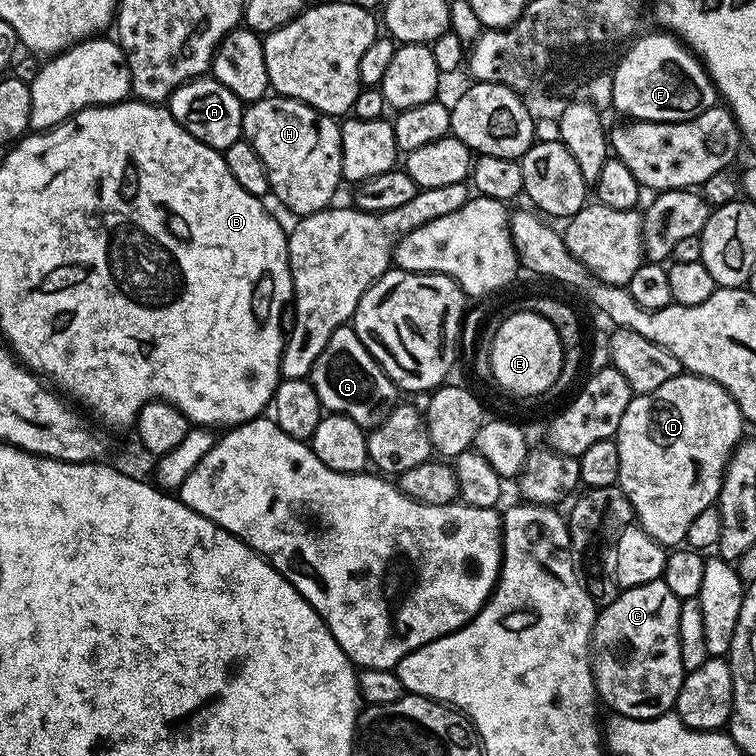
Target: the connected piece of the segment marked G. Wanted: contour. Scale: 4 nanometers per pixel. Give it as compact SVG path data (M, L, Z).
M350 326L339 328L334 330L334 334L330 334L330 342L326 342L322 354L318 354L314 362L310 379L320 399L321 409L354 418L354 422L358 422L358 426L365 430L381 424L398 403L395 382L384 373L370 350L362 346L362 338L358 338L358 334Z

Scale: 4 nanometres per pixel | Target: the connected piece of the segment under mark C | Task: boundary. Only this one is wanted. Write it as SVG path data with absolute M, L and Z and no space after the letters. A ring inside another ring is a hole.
M663 578L654 582L646 582L642 586L634 586L633 588L625 588L614 598L614 602L610 602L610 606L600 608L596 613L596 625L592 627L592 676L596 680L596 694L601 701L604 700L612 707L611 711L618 716L626 718L638 718L639 720L649 720L655 716L661 716L664 712L673 711L676 699L680 693L680 687L685 678L685 670L682 666L682 654L678 646L678 614L680 613L680 600L674 594L674 590L670 590L670 586L666 586Z

